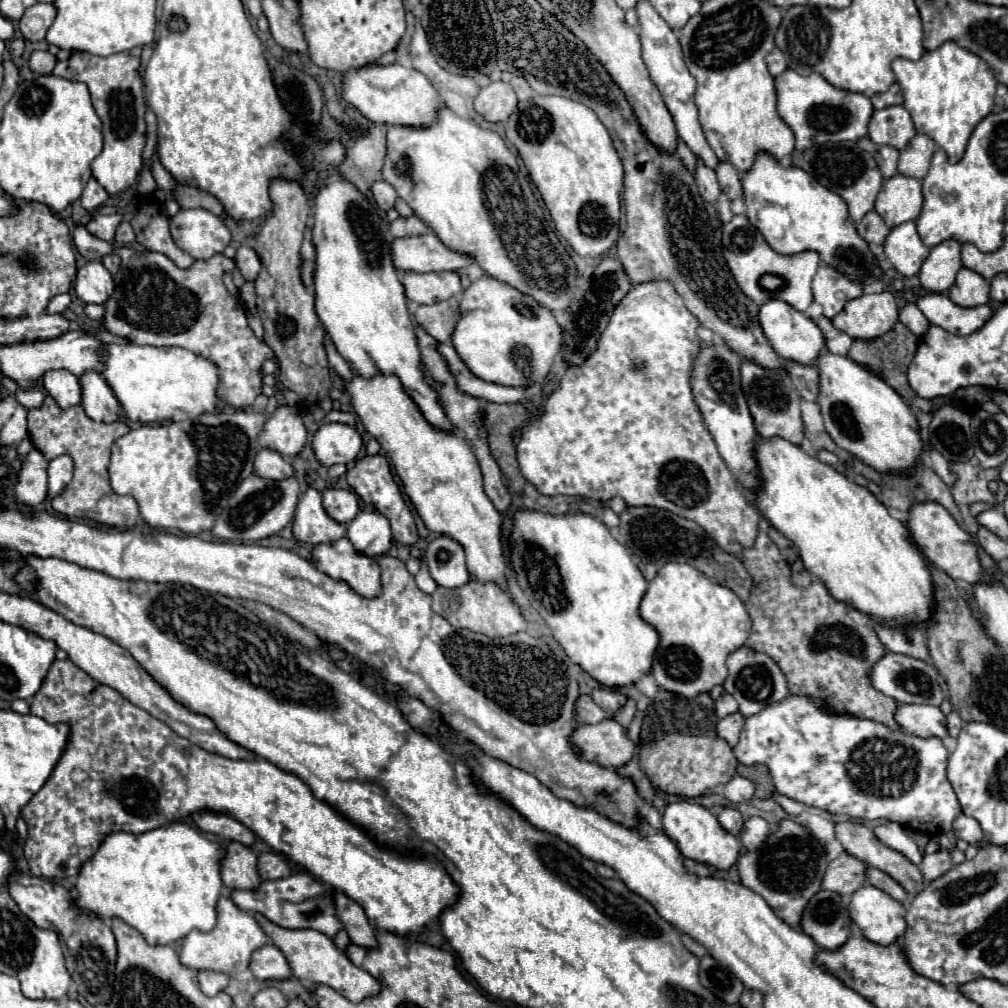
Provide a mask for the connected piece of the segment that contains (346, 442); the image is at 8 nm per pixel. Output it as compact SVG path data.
M324 423L316 431L312 447L318 461L330 467L336 463L346 463L346 465L352 463L358 457L364 443L356 427L342 423Z

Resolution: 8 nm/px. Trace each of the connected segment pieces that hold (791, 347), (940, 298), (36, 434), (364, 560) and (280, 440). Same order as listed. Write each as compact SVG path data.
M772 299L760 307L760 325L774 347L774 351L784 359L784 361L798 361L800 365L816 365L818 357L822 355L822 349L826 347L826 337L820 331L820 327L808 319L804 313L796 311L792 305Z
M928 293L916 305L932 325L938 325L954 335L970 335L978 331L994 313L990 305L972 309L954 305L944 293Z
M50 395L44 397L44 403L36 409L28 411L28 435L32 445L46 457L46 461L52 461L60 455L70 455L74 461L74 479L60 493L58 499L52 499L54 511L58 511L64 517L70 519L88 519L104 527L116 527L116 529L130 529L136 523L140 523L138 505L133 497L116 495L108 481L108 461L110 461L110 447L112 443L126 435L130 427L126 423L96 423L90 417L86 417L82 405L76 405L72 409L60 409Z
M340 539L334 545L316 545L314 565L328 577L346 581L350 589L362 593L362 597L378 597L378 593L382 593L376 559L358 553L348 539Z
M288 405L278 407L266 421L258 443L260 447L274 449L284 457L298 455L306 445L306 429L298 411Z

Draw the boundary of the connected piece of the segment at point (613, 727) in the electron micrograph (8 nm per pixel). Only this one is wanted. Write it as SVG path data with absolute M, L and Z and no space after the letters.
M610 717L598 725L578 725L570 741L582 749L586 761L602 767L620 767L634 755L634 743L626 737L624 729Z

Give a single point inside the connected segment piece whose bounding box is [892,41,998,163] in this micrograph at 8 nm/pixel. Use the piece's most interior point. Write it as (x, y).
(947, 92)

